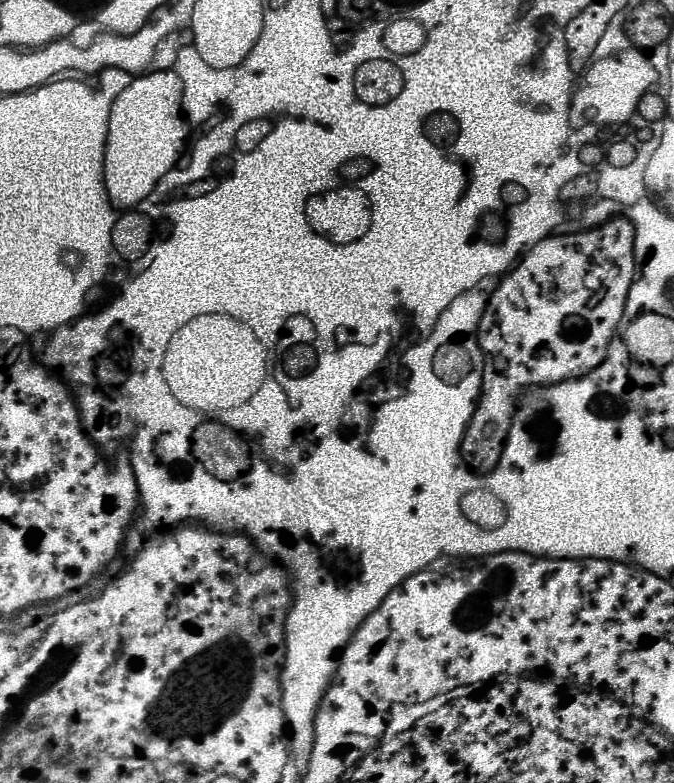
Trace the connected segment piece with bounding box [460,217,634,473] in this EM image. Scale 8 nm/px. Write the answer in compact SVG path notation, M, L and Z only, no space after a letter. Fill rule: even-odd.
M614 217L586 233L542 239L532 251L524 255L516 271L502 277L478 325L478 345L484 353L482 395L460 447L464 461L472 469L488 473L496 465L510 429L512 415L516 413L516 401L522 387L532 383L552 385L564 379L584 377L604 361L606 343L614 335L618 319L622 317L624 301L634 275L632 241L634 225L628 219Z

